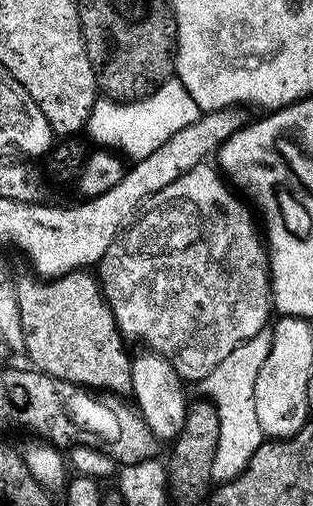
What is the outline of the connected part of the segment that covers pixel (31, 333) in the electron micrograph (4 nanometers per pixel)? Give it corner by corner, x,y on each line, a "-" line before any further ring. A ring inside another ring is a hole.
76,270
57,279
34,278
35,280
16,281
18,296
18,316
23,330
24,355
29,355
28,362
34,369
66,380
71,384
84,386
89,390
125,394
132,386
132,364
130,354
125,353
127,347
109,303
101,293
101,286
92,271

